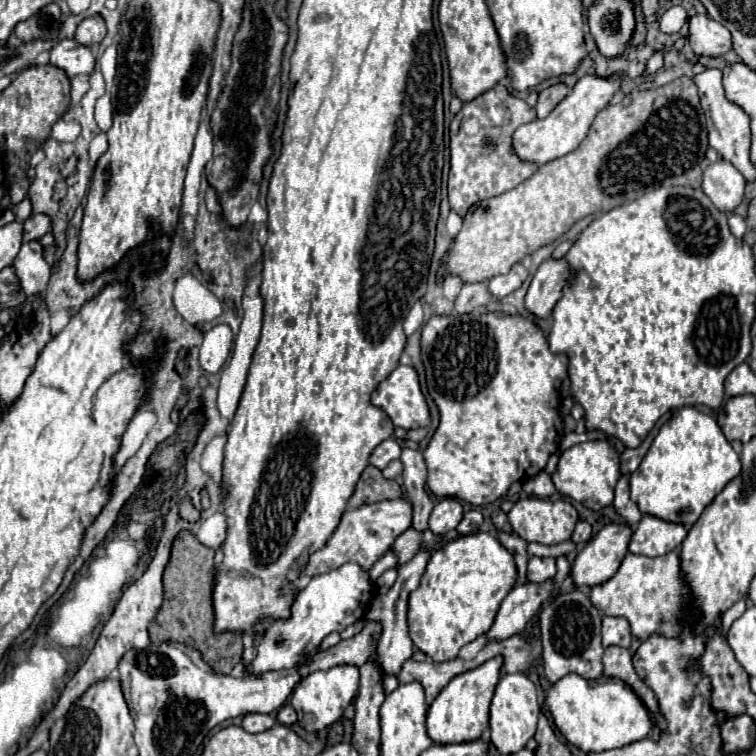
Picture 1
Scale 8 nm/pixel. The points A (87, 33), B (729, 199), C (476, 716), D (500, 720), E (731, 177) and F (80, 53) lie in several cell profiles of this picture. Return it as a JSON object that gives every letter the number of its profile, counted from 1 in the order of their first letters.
{"A":1,"B":2,"C":3,"D":4,"E":2,"F":5}

